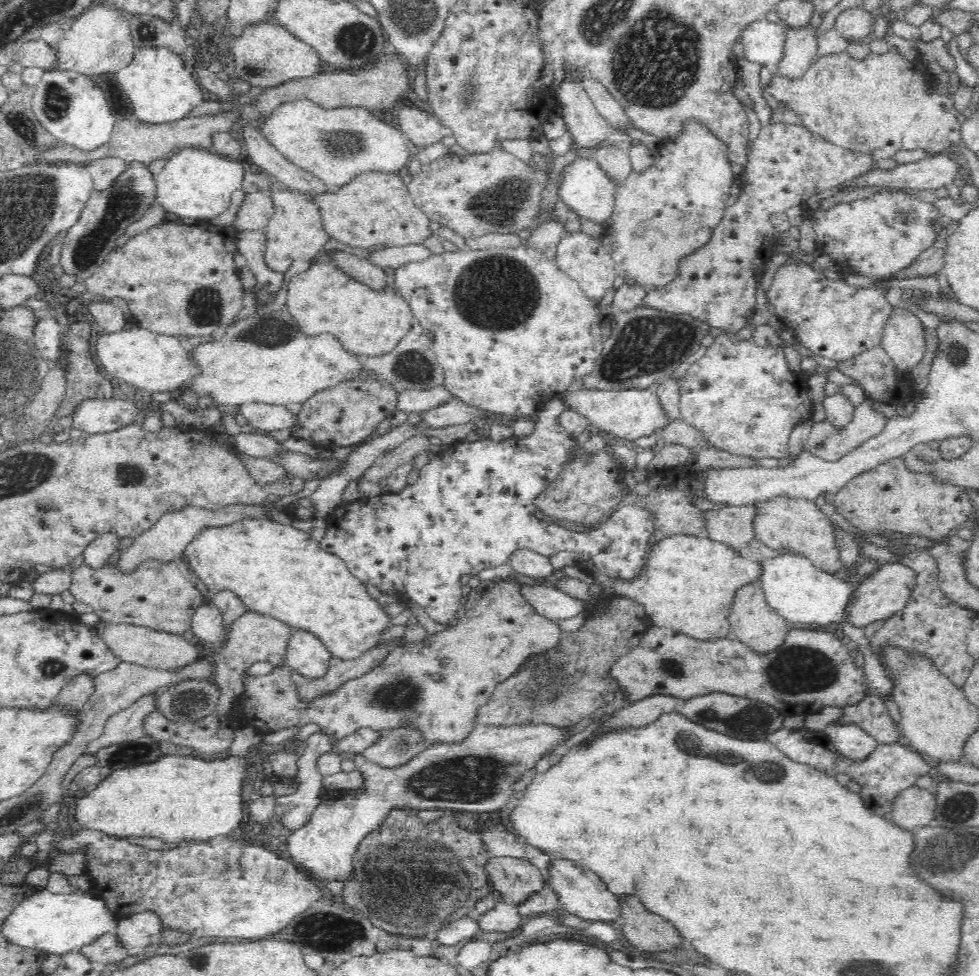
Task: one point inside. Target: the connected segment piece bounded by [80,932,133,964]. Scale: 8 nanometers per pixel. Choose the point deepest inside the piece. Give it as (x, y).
(107, 948)

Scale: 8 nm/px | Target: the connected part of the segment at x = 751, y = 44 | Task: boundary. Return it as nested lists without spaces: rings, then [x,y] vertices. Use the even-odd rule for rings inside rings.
[[[767,17],[750,23],[739,35],[745,59],[769,68],[781,63],[784,39],[785,27]]]

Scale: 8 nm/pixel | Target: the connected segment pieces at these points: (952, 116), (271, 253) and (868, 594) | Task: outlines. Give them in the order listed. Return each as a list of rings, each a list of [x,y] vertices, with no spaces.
[[[893,47],[886,54],[868,54],[862,60],[860,76],[860,60],[852,60],[852,66],[846,66],[840,55],[828,55],[813,62],[806,73],[795,79],[775,72],[770,82],[761,89],[766,94],[772,93],[776,100],[794,110],[803,126],[824,142],[876,158],[893,158],[902,151],[924,151],[926,156],[933,156],[961,140],[961,123],[956,119],[957,111],[952,99],[937,94],[932,78],[924,80],[924,68],[916,64],[922,62],[915,58],[910,70],[910,59],[902,54],[900,48]]]
[[[274,183],[269,193],[273,200],[273,216],[265,226],[263,262],[272,272],[285,273],[296,259],[314,261],[330,239],[322,228],[318,207],[306,195]]]
[[[902,560],[880,564],[855,588],[853,599],[847,604],[847,620],[852,626],[866,628],[868,624],[878,620],[886,620],[890,615],[906,606],[912,590],[916,586],[916,572],[902,563]]]

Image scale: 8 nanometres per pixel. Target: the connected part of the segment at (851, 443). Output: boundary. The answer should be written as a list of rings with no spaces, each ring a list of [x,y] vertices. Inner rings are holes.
[[[870,400],[859,404],[855,408],[852,422],[840,433],[827,424],[826,420],[813,423],[806,448],[824,461],[834,461],[877,436],[886,424],[886,416],[876,412],[873,405]]]

